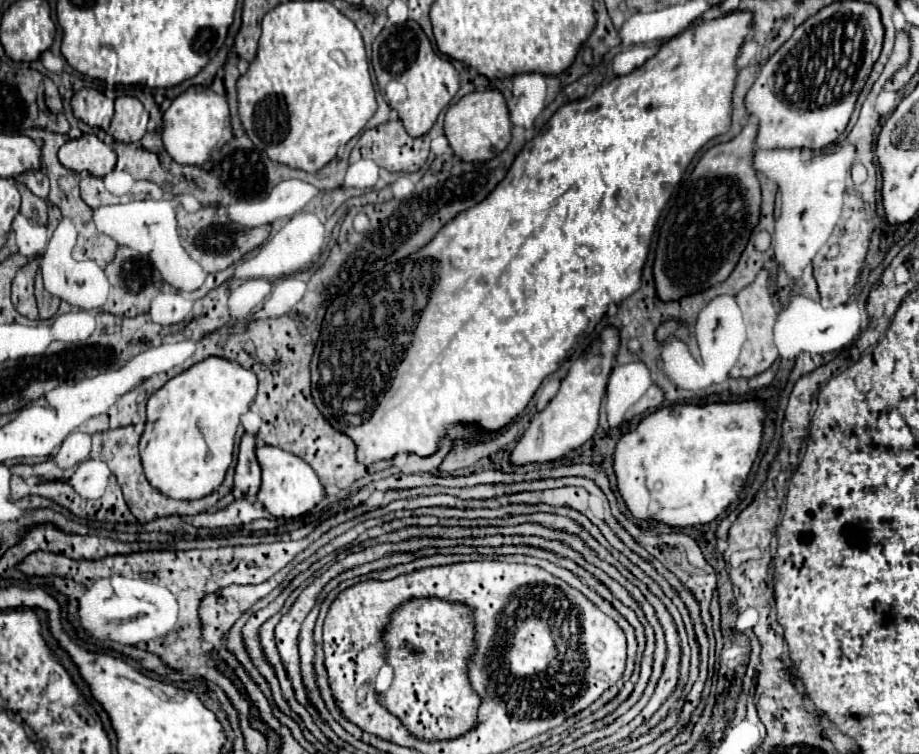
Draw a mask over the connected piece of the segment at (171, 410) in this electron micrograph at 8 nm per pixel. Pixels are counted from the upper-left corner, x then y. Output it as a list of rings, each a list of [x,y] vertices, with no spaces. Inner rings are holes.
[[[221,357],[203,359],[167,381],[147,401],[147,423],[139,441],[147,481],[171,499],[189,501],[211,495],[231,465],[239,417],[247,413],[255,393],[257,377]]]

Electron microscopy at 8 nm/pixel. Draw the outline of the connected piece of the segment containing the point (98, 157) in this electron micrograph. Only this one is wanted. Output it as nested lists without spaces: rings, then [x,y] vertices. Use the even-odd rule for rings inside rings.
[[[81,135],[79,139],[69,139],[59,149],[59,161],[73,171],[87,171],[95,177],[105,177],[113,171],[117,153],[97,135]]]

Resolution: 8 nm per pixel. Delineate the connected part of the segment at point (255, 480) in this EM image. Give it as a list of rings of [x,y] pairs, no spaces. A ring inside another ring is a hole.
[[[243,435],[235,467],[235,487],[249,497],[255,497],[261,487],[261,467],[255,457],[255,437]]]

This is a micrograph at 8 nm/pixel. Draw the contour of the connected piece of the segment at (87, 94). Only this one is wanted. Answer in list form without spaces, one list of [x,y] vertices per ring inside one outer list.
[[[79,89],[71,99],[73,115],[91,127],[109,129],[113,117],[113,101],[97,89]]]

